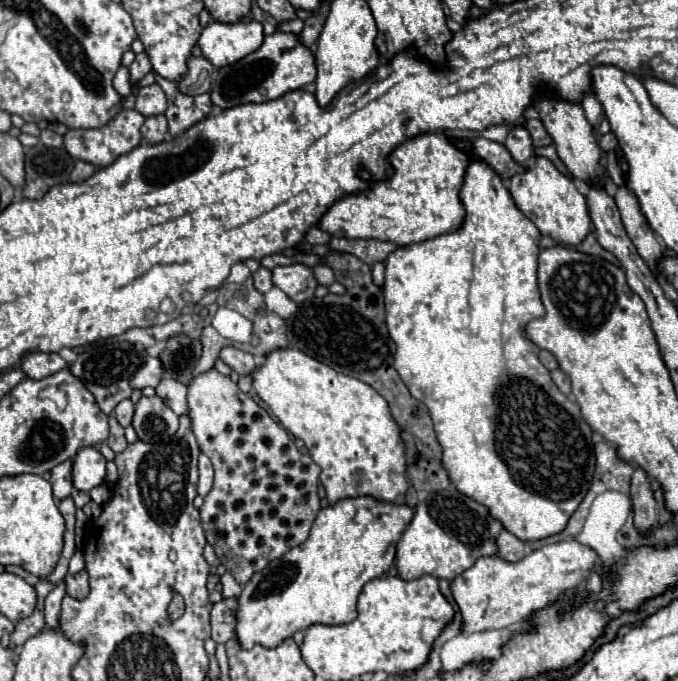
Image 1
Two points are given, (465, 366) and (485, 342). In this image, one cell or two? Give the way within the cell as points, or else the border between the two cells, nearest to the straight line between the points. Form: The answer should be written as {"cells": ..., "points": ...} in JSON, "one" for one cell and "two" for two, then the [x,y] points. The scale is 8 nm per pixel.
{"cells":"one","points":[[473,354]]}

